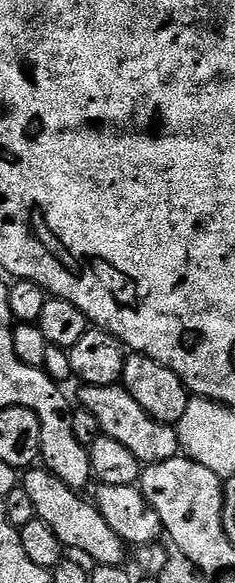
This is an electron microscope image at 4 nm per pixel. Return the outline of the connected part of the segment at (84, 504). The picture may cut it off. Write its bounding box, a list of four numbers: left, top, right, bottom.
[21,466,129,566]

